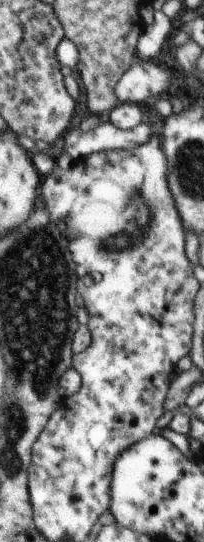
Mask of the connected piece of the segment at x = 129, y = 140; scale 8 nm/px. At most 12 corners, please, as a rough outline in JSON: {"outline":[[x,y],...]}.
{"outline":[[110,120],[88,132],[75,126],[65,148],[78,162],[104,150],[151,142],[146,120],[128,131]]}

